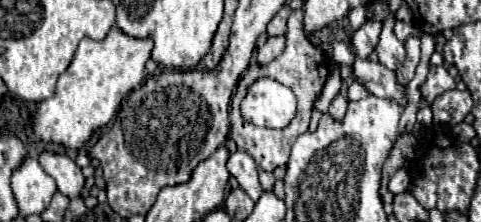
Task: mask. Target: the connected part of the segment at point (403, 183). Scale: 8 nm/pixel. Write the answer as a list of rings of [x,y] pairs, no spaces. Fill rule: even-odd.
[[[399,169],[389,181],[389,190],[394,194],[401,194],[407,191],[410,185],[410,173],[406,169]]]

